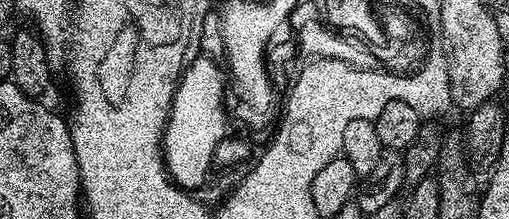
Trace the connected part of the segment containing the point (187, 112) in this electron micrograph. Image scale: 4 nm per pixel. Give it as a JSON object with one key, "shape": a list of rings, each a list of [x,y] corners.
{"shape":[[[194,60],[188,64],[182,80],[182,88],[176,98],[174,118],[168,128],[166,144],[158,142],[158,160],[163,174],[170,170],[178,184],[190,188],[198,200],[202,200],[202,182],[210,178],[218,150],[224,142],[241,142],[240,132],[234,124],[220,114],[220,78],[208,60]]]}

